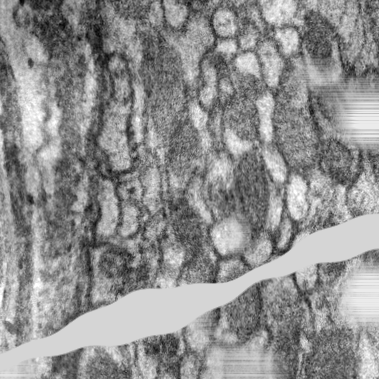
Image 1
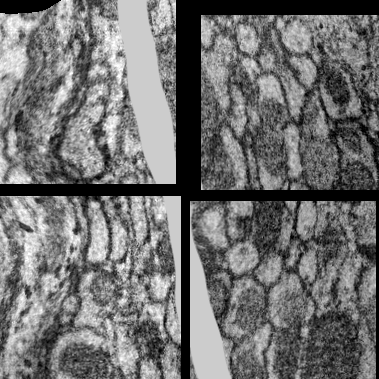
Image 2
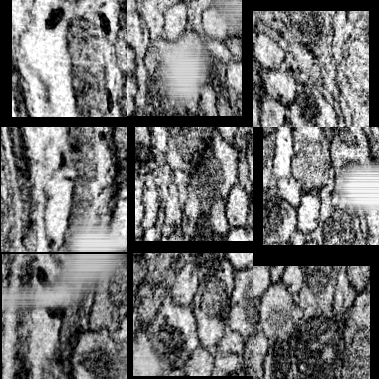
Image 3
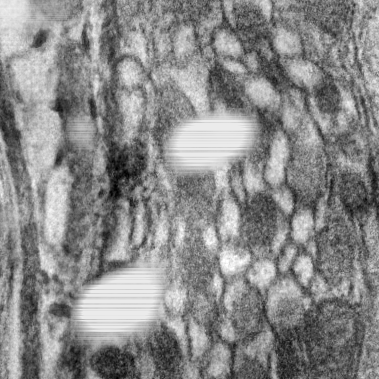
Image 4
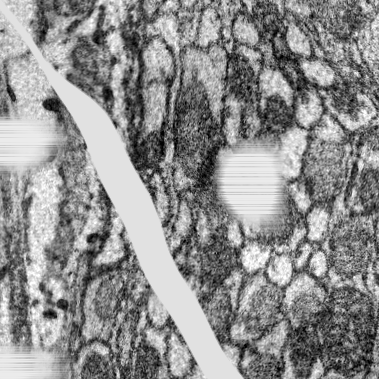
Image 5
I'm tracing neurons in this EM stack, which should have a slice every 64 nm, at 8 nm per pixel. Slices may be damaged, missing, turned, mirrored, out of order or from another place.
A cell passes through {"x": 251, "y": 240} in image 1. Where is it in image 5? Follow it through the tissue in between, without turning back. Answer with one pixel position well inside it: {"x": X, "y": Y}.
{"x": 280, "y": 271}

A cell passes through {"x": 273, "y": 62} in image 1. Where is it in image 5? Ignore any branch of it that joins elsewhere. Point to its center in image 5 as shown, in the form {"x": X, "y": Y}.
{"x": 309, "y": 101}

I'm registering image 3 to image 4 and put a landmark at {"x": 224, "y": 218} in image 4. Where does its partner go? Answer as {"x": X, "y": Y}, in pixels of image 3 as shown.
{"x": 234, "y": 210}

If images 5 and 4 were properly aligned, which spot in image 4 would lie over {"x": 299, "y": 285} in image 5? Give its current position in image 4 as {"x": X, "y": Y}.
{"x": 284, "y": 294}

